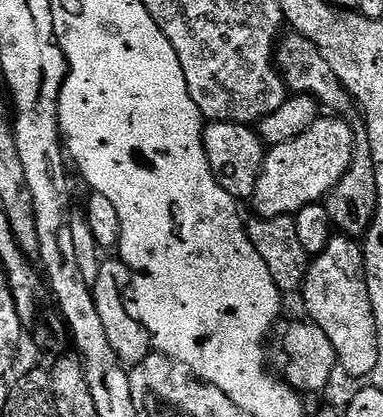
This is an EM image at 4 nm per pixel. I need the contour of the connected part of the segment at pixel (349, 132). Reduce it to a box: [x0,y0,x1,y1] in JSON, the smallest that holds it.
[255,116,353,219]

